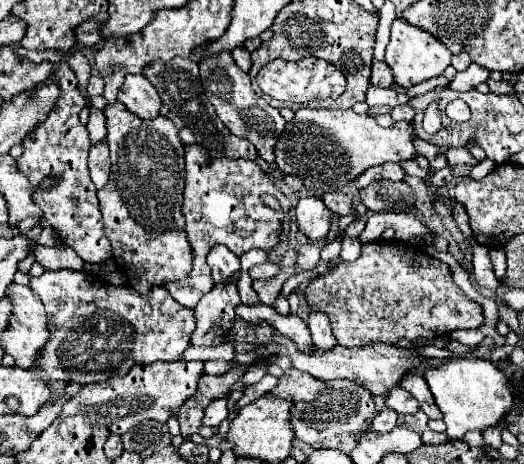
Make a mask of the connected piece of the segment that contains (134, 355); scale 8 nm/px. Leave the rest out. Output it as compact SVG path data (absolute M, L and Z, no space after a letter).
M47 270L43 276L31 278L31 288L39 294L49 316L49 340L37 358L37 368L49 380L95 384L109 380L111 376L125 376L135 364L181 360L195 328L193 310L173 302L163 286L153 286L153 290L143 296L131 286L113 286L83 270Z

